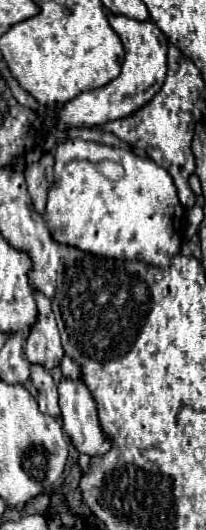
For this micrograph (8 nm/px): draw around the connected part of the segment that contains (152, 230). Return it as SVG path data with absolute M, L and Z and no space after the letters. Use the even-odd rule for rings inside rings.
M82 139L58 145L54 149L54 159L54 183L48 191L44 219L58 243L100 257L140 259L158 267L166 267L170 257L180 251L184 209L166 169L130 151ZM106 159L120 163L124 167L124 177L116 181L104 177L96 165Z

